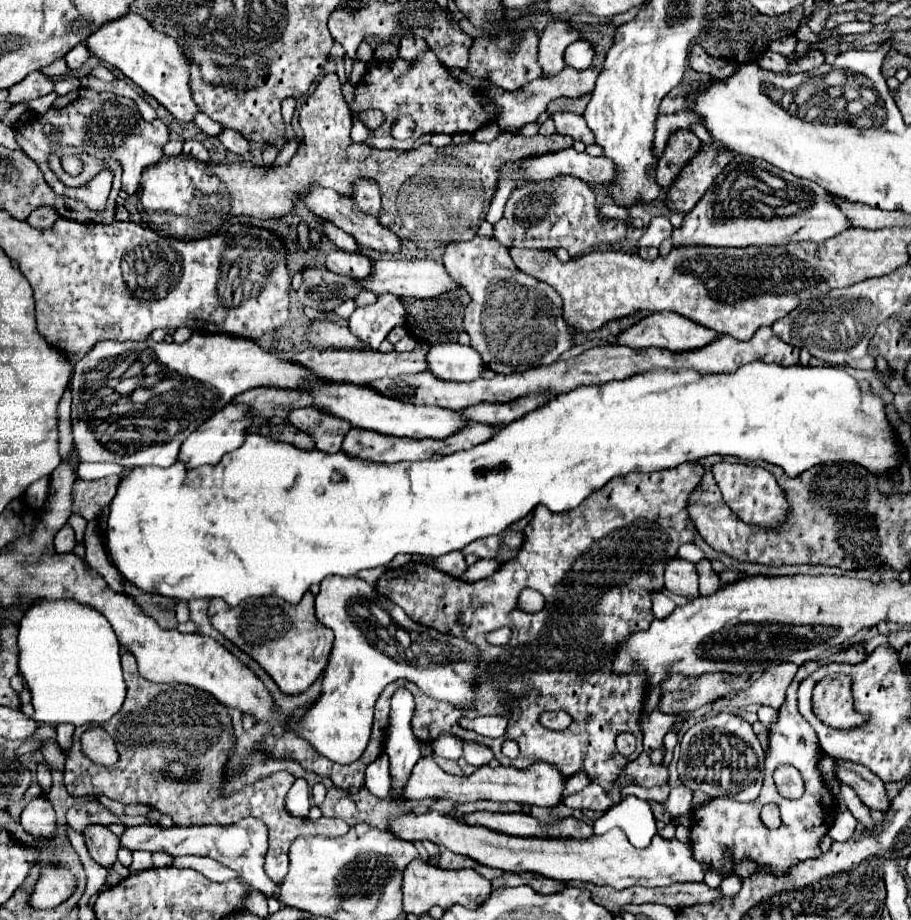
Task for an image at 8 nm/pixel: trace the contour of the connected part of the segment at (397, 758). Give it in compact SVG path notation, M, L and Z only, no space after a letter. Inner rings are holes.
M398 688L390 702L390 724L386 740L386 754L390 758L390 768L394 774L394 782L398 782L398 786L406 782L410 770L420 760L418 740L412 732L412 716L414 696L406 688Z

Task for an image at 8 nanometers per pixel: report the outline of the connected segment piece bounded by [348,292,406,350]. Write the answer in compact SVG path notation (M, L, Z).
M386 292L380 294L374 304L356 308L348 322L350 332L354 332L354 336L362 338L364 342L370 342L370 346L376 350L392 328L406 322L406 310L396 294Z

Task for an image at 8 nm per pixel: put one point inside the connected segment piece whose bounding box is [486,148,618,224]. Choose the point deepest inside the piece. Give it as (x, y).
(594, 170)

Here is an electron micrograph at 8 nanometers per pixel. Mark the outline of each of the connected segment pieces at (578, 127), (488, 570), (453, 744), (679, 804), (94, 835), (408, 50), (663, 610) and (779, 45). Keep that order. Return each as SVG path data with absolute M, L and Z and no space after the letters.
M558 112L558 114L552 114L552 120L556 124L558 134L570 134L574 140L582 140L586 146L594 144L594 134L586 126L584 116L578 116L572 112Z
M480 558L476 564L472 564L472 566L468 566L466 570L464 570L464 574L460 576L460 580L462 582L468 582L468 584L472 584L472 582L478 582L478 580L482 580L482 578L488 578L488 576L492 576L496 570L498 570L498 562L496 560L492 560L492 558Z
M448 732L440 734L432 742L432 746L434 746L434 754L438 754L442 758L458 760L462 756L462 740L458 736L454 736L454 734L448 734Z
M678 786L670 790L668 800L662 802L662 808L670 818L678 818L682 814L690 814L690 800L690 790L686 790L686 786Z
M98 824L86 826L82 834L84 834L84 840L86 840L92 860L110 868L116 862L116 854L120 848L118 836L112 834L106 826L98 826Z
M402 38L400 40L400 58L408 62L414 62L426 50L428 50L428 44L422 42L422 38Z
M652 590L652 604L654 604L654 616L656 618L666 618L666 614L670 614L670 610L674 610L674 602L660 590Z
M786 36L786 38L782 38L782 40L774 40L774 42L768 46L768 50L778 52L778 54L784 54L784 56L794 54L794 48L796 48L796 38L794 38L794 36Z

